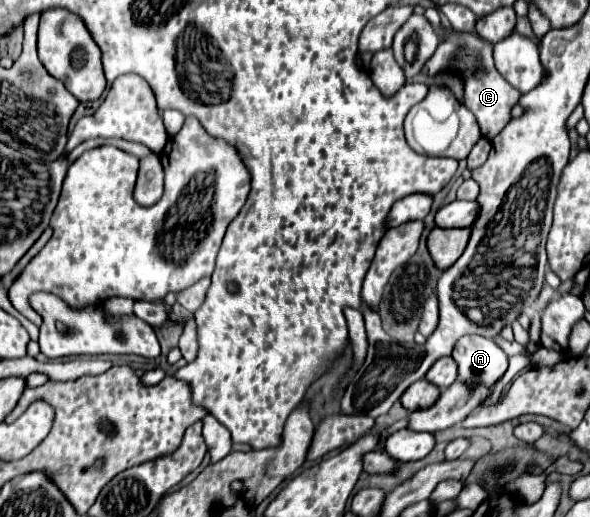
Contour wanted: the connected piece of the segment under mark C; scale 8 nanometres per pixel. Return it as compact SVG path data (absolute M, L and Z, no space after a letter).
M473 33L451 35L447 41L443 41L437 47L433 57L423 65L423 69L427 69L429 75L435 75L443 69L453 69L453 71L463 73L465 77L465 103L463 105L477 117L481 133L487 139L493 139L505 127L505 123L511 119L511 107L517 105L521 97L521 93L513 89L495 69L493 45L485 43L479 35L473 35Z

